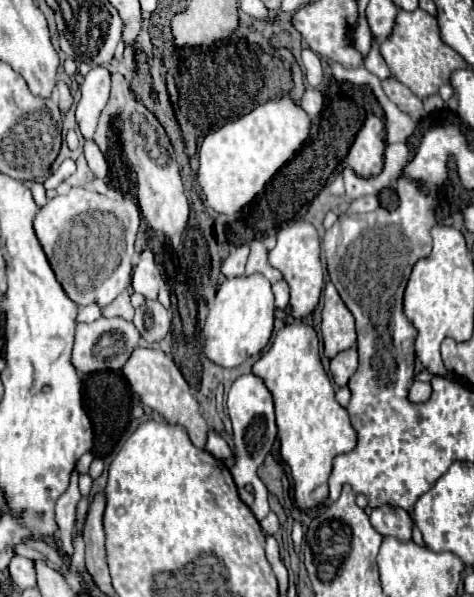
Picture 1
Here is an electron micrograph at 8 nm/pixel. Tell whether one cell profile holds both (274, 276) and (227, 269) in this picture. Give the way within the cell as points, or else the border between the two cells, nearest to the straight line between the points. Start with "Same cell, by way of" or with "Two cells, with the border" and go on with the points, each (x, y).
Two cells, with the border (245, 275), (245, 267), (247, 266), (247, 261), (251, 252), (250, 242)

